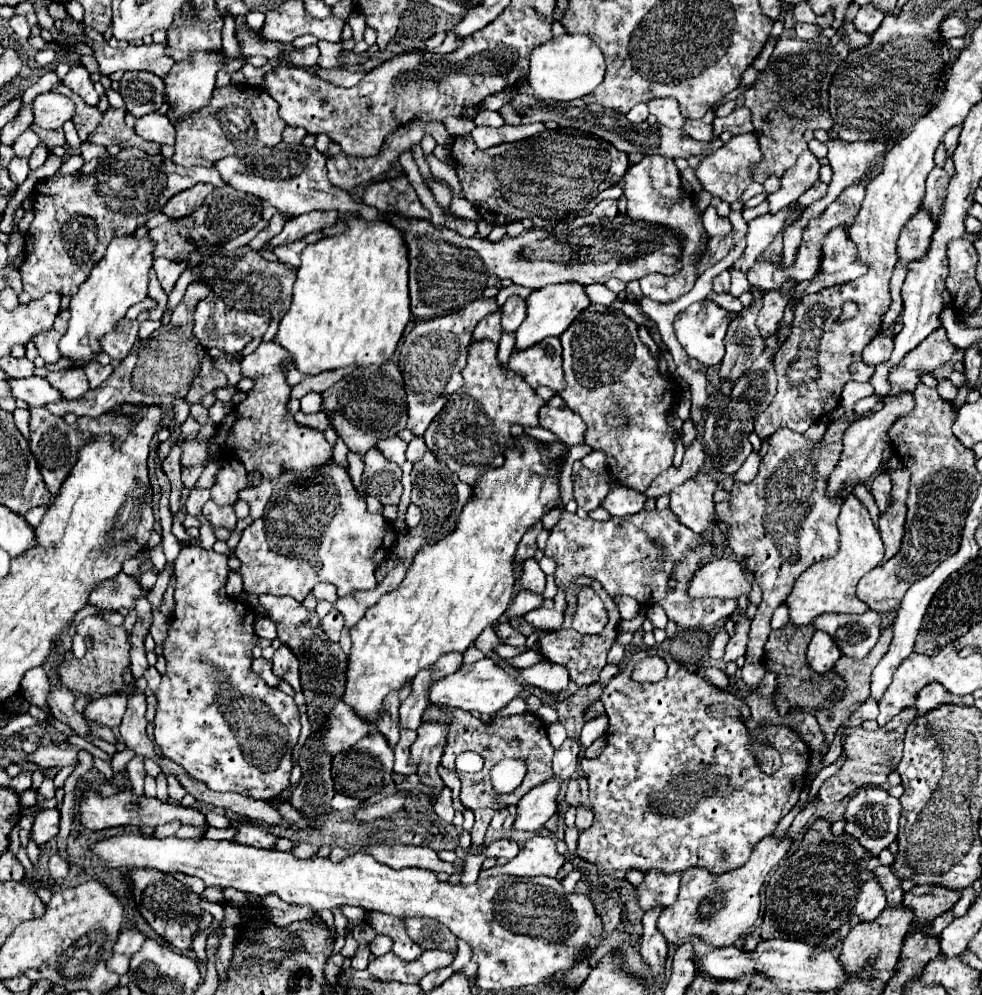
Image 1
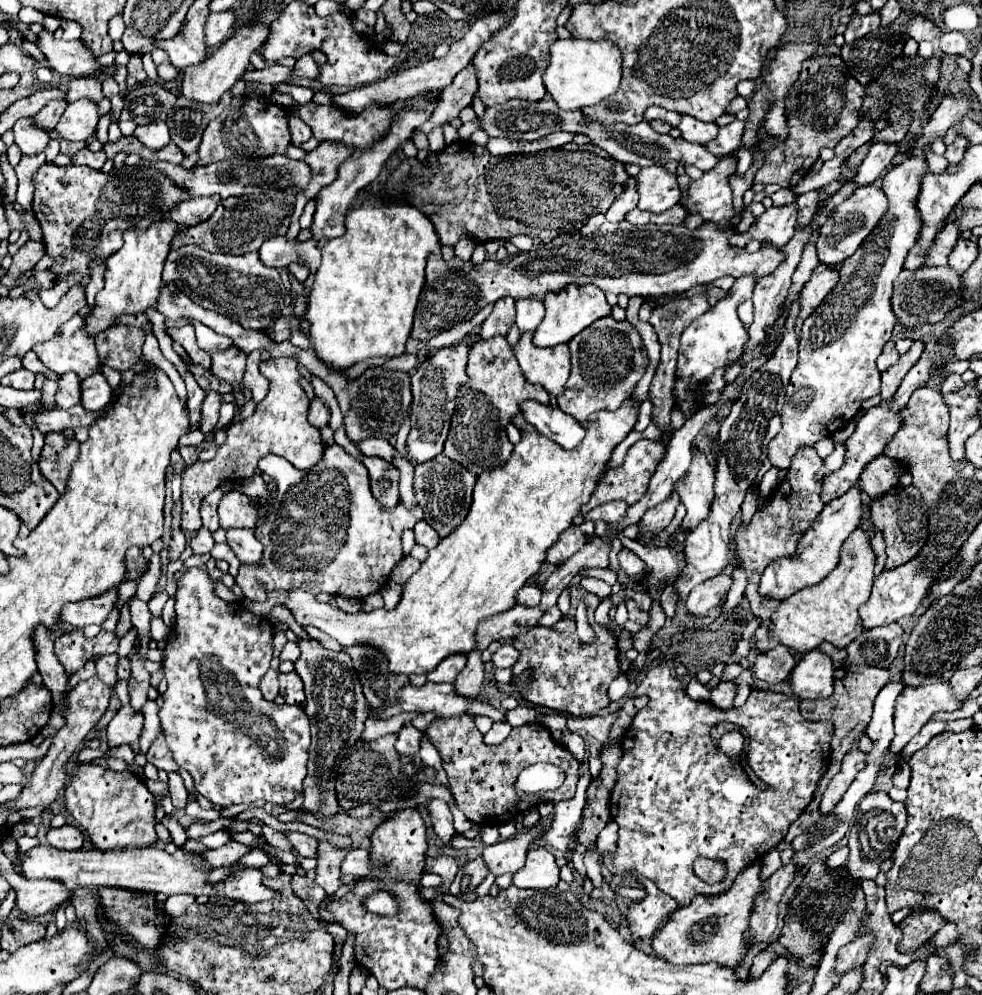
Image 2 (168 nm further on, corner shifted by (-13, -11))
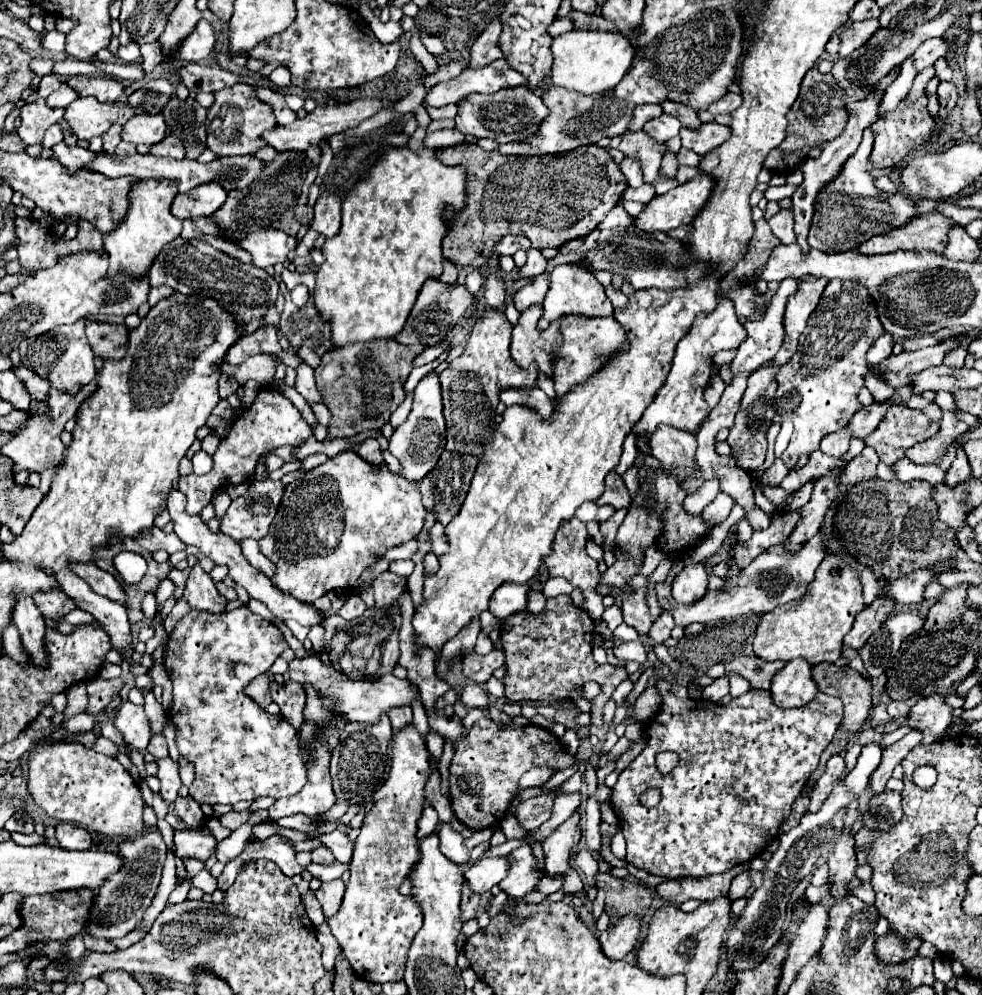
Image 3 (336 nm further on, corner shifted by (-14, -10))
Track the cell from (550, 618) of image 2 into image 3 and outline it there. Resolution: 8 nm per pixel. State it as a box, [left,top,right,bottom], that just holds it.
[528,590,546,616]

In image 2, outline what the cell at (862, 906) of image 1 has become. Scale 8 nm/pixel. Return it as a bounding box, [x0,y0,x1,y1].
[835,935,873,975]

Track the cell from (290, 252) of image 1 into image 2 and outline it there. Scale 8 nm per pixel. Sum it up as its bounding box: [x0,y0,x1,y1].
[259,237,321,273]

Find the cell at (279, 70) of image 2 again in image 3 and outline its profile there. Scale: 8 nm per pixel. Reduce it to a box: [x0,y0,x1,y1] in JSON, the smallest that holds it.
[180,64,240,92]

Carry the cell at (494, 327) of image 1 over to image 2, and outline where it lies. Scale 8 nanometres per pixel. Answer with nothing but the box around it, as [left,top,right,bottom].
[481,299,515,339]

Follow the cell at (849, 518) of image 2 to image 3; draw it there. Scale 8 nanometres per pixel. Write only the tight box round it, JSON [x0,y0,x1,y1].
[658,532,826,626]

